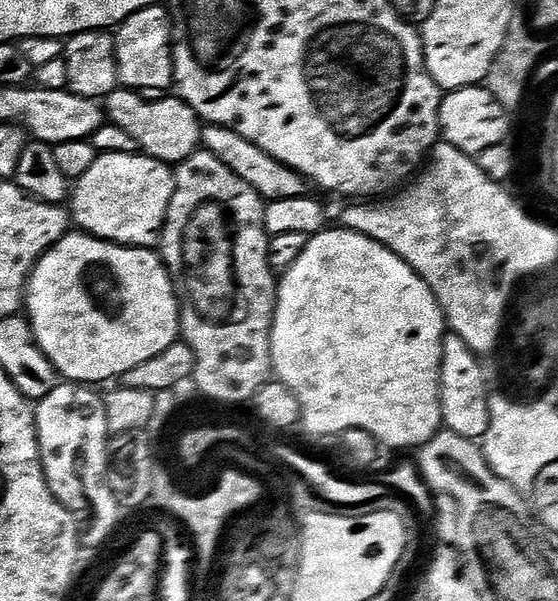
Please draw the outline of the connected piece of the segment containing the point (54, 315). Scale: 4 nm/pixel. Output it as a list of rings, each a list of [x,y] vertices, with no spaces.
[[[70,232],[63,235],[35,264],[35,268],[29,273],[29,281],[25,287],[23,310],[29,319],[29,326],[33,330],[39,348],[51,360],[58,375],[62,379],[82,384],[109,382],[112,378],[113,381],[119,380],[127,372],[131,372],[131,368],[135,368],[138,364],[144,364],[147,360],[153,359],[154,356],[159,356],[159,352],[171,348],[171,344],[178,342],[181,333],[181,304],[177,300],[177,293],[173,290],[173,281],[169,279],[165,263],[161,261],[160,257],[149,248],[119,246],[115,242],[104,242],[103,239],[94,238],[92,234],[84,232]]]

